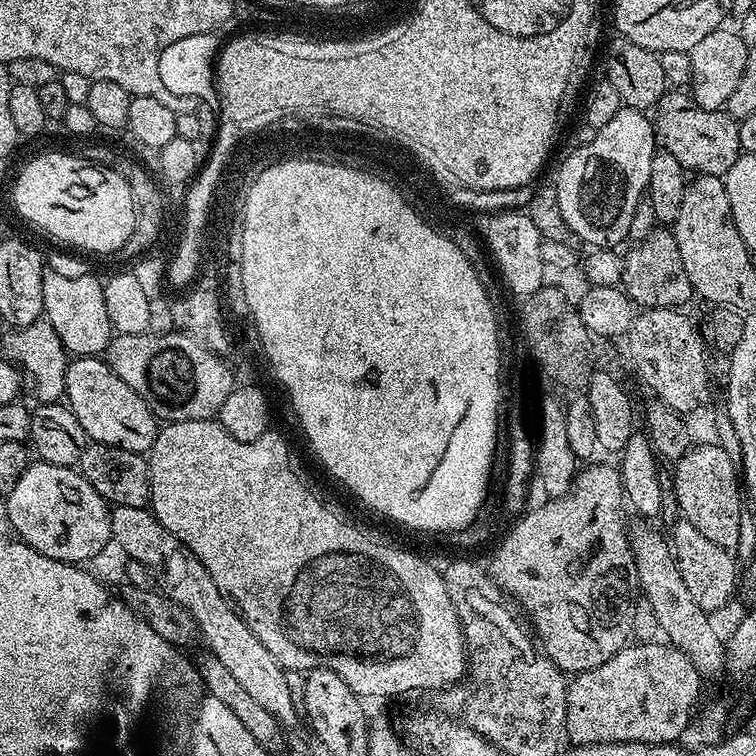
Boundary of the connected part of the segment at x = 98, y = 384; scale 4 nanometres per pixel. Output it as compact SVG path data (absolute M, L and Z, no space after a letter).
M100 356L75 357L66 370L64 396L89 441L141 454L146 454L154 446L158 417L145 397L130 390L130 386L126 386L126 382L114 374L107 359Z

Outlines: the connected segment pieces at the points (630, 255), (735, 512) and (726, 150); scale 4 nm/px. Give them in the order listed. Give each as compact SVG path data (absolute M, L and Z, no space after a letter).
M664 226L654 228L645 239L637 241L623 255L623 270L620 286L629 299L640 308L680 308L689 298L693 290L686 278L682 256L678 242L671 229Z
M716 442L700 444L689 447L679 460L675 461L672 486L676 489L676 501L680 507L683 519L690 522L690 526L696 527L710 542L718 542L718 546L734 550L739 544L739 516L742 509L742 480L738 472L730 462L729 455L722 450Z
M665 91L664 97L654 109L654 127L663 151L674 154L674 158L678 158L680 165L689 173L723 177L742 155L738 142L740 125L737 117L729 116L724 110L715 112L699 108L695 100L680 95L684 94Z

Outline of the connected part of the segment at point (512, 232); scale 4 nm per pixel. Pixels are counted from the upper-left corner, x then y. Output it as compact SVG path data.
M527 211L494 212L485 220L488 221L484 224L482 244L498 276L498 271L500 271L505 286L514 295L520 296L519 298L533 296L537 290L545 287L544 272L546 272L546 265L542 258L542 234L538 230L538 226L534 226L534 222L530 222Z

